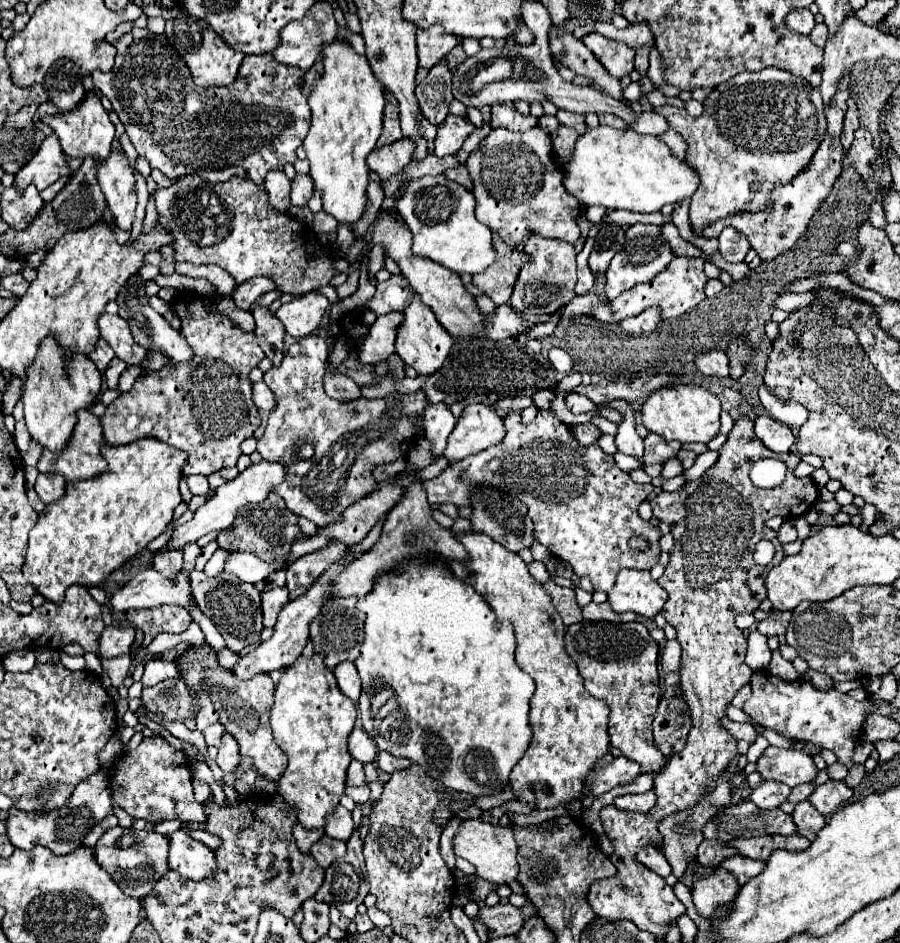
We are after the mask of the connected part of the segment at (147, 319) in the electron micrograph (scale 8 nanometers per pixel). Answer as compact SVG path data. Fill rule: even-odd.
M134 273L134 275L132 275L132 283L128 283L128 285L120 291L120 295L116 297L116 303L118 303L118 307L120 307L118 315L128 321L136 343L140 343L144 349L160 351L160 353L164 353L166 357L170 357L170 359L174 359L174 361L190 359L190 357L192 357L192 351L190 351L190 347L184 343L184 337L182 337L178 331L174 331L160 313L154 311L154 307L148 303L148 299L150 299L150 297L146 295L146 281L140 277L140 273Z

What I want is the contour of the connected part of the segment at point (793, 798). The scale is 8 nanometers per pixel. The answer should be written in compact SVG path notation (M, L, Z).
M802 783L802 785L794 787L792 793L790 793L790 797L786 799L786 803L780 805L780 809L782 809L784 813L792 813L794 807L796 807L800 801L804 801L804 799L808 799L808 797L812 795L812 791L814 791L814 785L812 785L812 783Z

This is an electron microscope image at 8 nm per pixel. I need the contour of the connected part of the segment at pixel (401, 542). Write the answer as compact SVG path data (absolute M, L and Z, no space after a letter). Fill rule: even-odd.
M416 479L408 487L404 487L402 499L386 515L386 523L384 523L382 535L372 545L372 549L366 551L366 553L362 553L358 561L354 561L350 567L346 567L334 579L334 595L338 595L338 597L350 597L350 595L364 597L366 591L372 589L372 579L378 573L390 569L400 559L412 557L412 555L422 553L422 551L432 551L432 553L444 555L446 559L452 559L452 561L464 563L464 565L470 561L470 555L464 549L464 545L456 539L456 533L452 529L446 529L446 527L442 527L440 523L434 521L434 517L432 517L432 505L426 499L426 489L424 489L422 481Z

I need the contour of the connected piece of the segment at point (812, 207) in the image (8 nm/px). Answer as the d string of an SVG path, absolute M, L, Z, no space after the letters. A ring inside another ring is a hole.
M848 75L844 83L840 83L840 91L836 93L836 103L832 107L826 107L826 119L828 119L828 131L824 141L820 143L812 167L808 171L802 171L792 179L792 183L778 187L778 191L772 193L772 211L760 211L756 215L734 215L732 219L724 219L724 223L716 223L716 227L710 227L708 239L718 237L720 231L728 225L742 229L742 233L748 237L752 249L758 253L762 261L772 261L782 253L788 253L796 247L796 241L808 231L808 223L814 217L814 213L820 209L828 193L832 191L832 185L842 173L842 159L844 159L844 147L840 143L840 133L842 133L842 121L846 113L846 99L848 99Z

